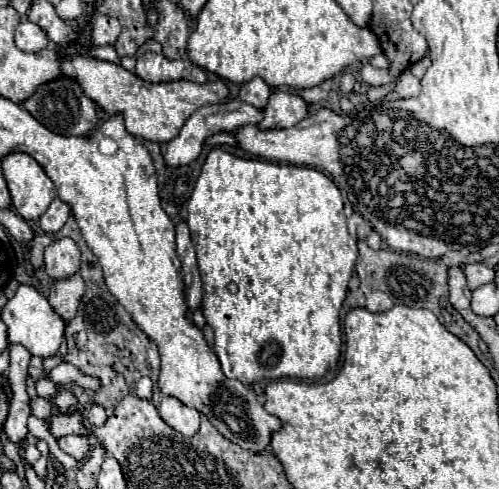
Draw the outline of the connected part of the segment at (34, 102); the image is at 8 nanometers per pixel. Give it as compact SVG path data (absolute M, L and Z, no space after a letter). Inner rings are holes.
M57 77L49 83L43 83L35 89L35 93L23 101L25 109L39 121L43 123L47 129L59 133L59 135L89 135L95 125L97 125L97 107L95 103L85 95L85 91L81 89L79 81L71 79L71 77Z

